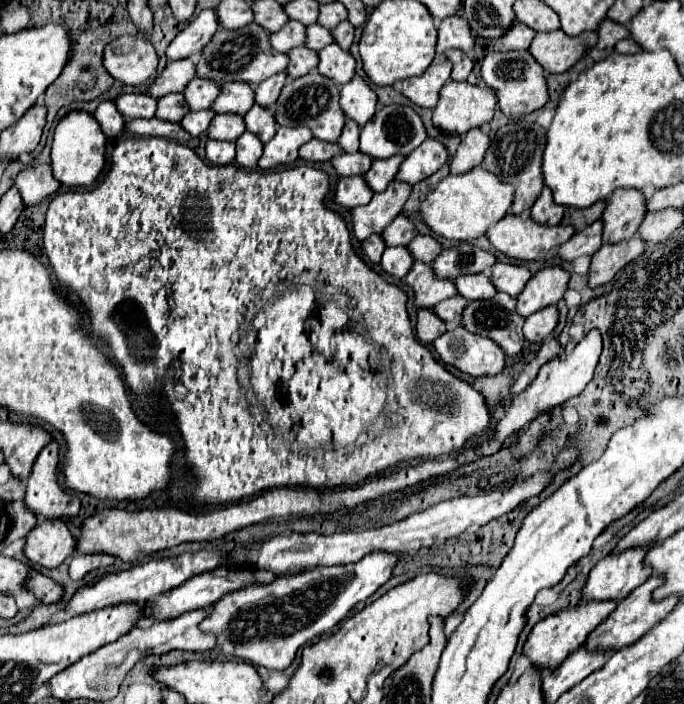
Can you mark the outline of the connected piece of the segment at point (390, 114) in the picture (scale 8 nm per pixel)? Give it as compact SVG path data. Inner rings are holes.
M387 105L387 107L381 107L371 117L371 121L367 121L367 125L361 129L359 151L369 155L369 157L373 157L373 159L387 159L387 157L393 157L393 155L407 157L425 139L427 139L425 127L423 127L421 119L417 117L417 113L413 111L413 107L407 107L407 105Z

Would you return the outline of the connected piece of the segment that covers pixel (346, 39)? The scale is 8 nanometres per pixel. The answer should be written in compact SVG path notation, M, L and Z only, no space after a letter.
M347 21L339 23L335 29L331 29L331 35L333 35L333 41L341 47L341 49L349 49L351 43L353 43L353 25L349 25Z

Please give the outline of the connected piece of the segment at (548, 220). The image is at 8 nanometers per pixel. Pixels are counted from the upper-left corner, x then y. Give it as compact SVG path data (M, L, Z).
M543 189L535 205L531 207L531 217L539 225L559 225L563 211L565 209L561 209L561 205L553 205L553 197L549 197L549 189Z

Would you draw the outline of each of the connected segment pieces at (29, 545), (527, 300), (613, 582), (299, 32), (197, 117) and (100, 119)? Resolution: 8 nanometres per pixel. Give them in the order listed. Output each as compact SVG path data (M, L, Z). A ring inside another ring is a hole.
M39 521L35 531L25 537L23 553L29 561L55 569L69 555L73 555L73 535L67 529L65 521Z
M545 267L535 277L529 279L521 295L517 297L517 313L529 317L531 313L555 305L563 299L563 293L569 285L569 273L561 267Z
M639 545L617 555L607 555L589 573L583 601L621 601L637 585L643 585L653 569L645 565L645 553L653 545Z
M287 21L285 27L269 37L269 43L275 51L287 53L293 47L299 47L305 43L305 27L297 25L297 21Z
M203 109L203 111L197 111L197 113L187 113L179 125L191 135L191 137L197 137L201 133L205 133L205 129L209 127L209 121L213 119L213 111L209 109Z
M105 101L101 103L93 117L97 119L97 123L101 125L101 131L107 135L107 137L117 137L125 131L125 119L121 117L121 113L117 113L117 107L113 105L113 101Z

